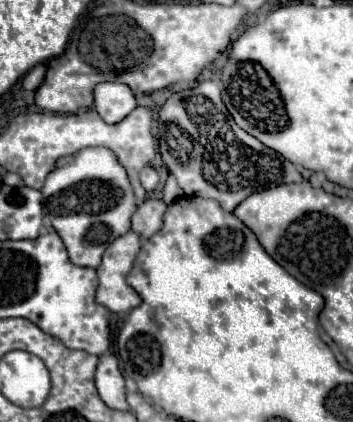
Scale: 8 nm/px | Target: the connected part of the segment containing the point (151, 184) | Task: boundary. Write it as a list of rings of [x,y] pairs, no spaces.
[[[143,168],[141,170],[141,184],[143,184],[143,188],[147,190],[147,192],[151,192],[155,186],[157,186],[157,182],[159,182],[159,174],[157,174],[157,170],[153,170],[153,168]]]

